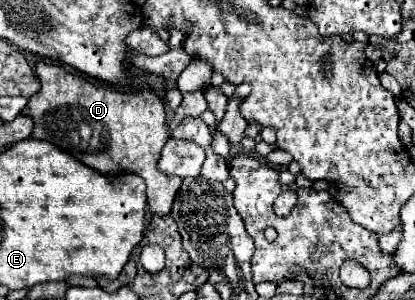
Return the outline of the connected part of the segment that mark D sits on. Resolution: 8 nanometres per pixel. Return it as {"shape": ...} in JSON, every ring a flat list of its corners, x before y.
{"shape":[[38,62,36,74,42,88,38,94,30,96,30,102,22,112,34,120,32,136,56,144,64,152,72,154,78,162,108,178,122,172,140,176,146,184,148,210,158,216,170,214,182,178,166,176,156,168,160,152,170,138,162,98,148,88,106,90,102,84,68,72,60,64]]}

